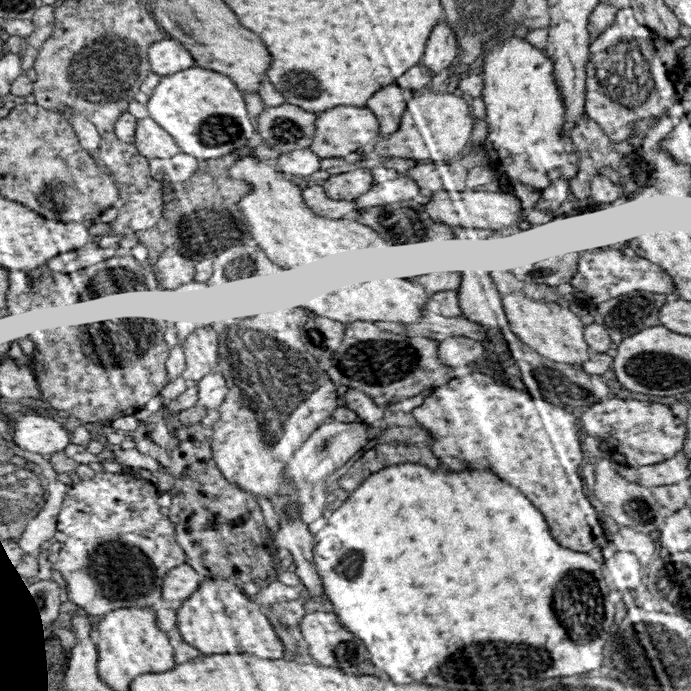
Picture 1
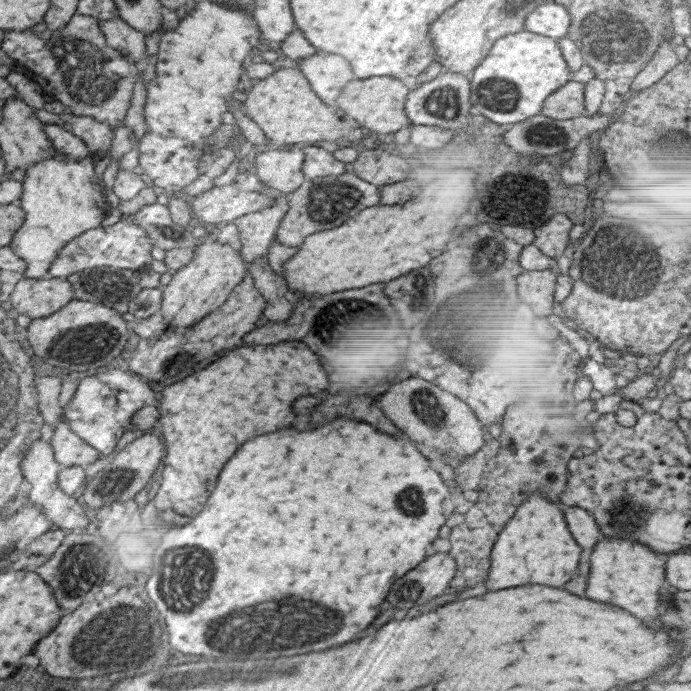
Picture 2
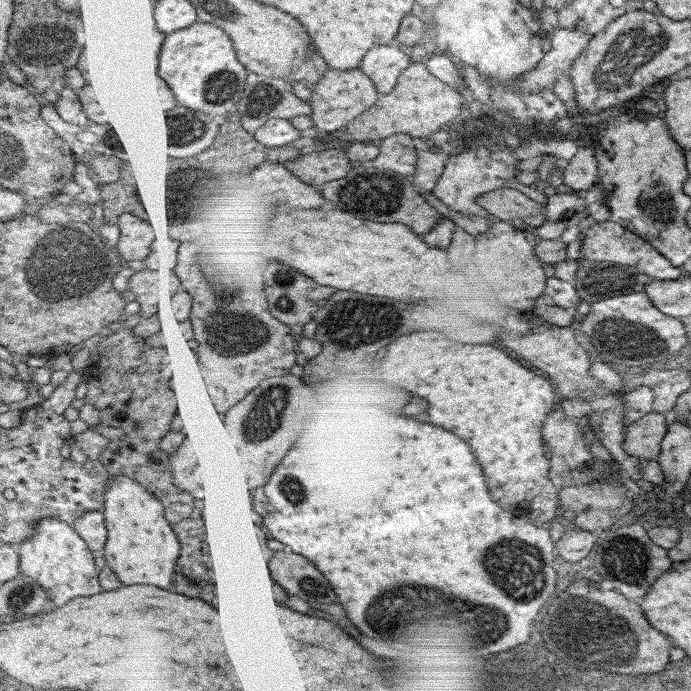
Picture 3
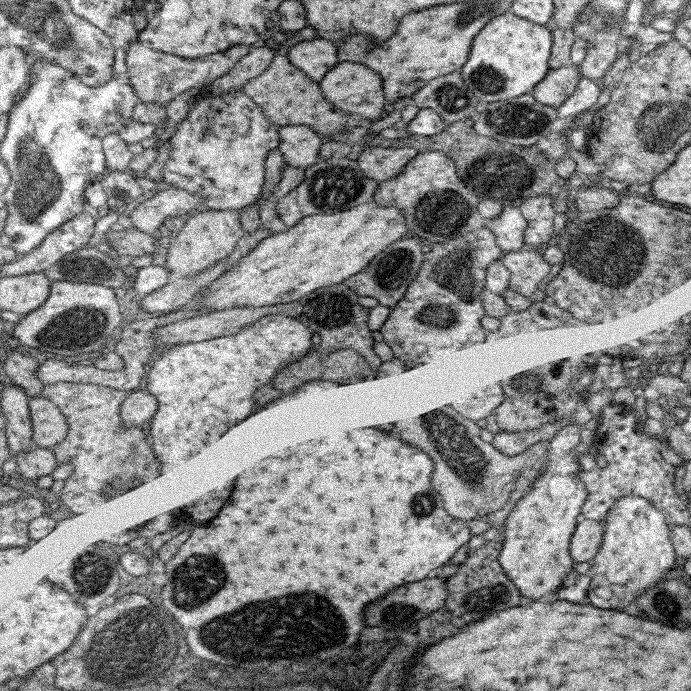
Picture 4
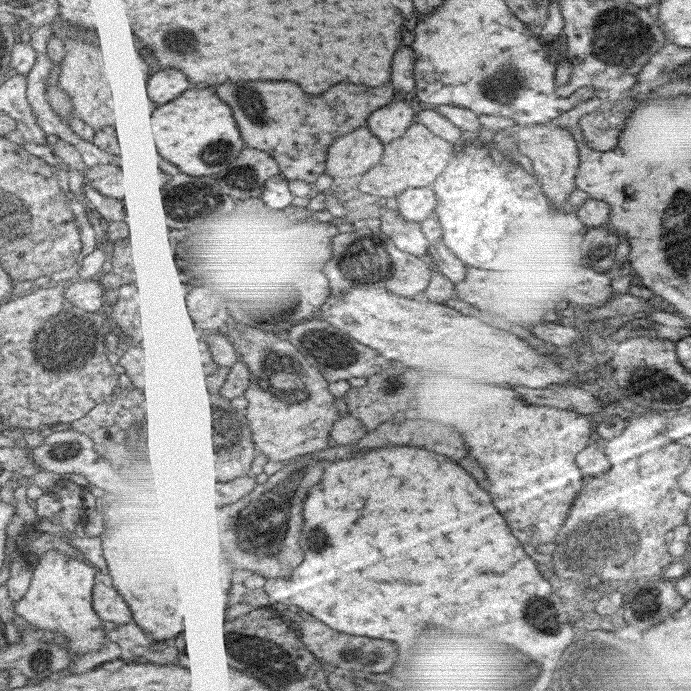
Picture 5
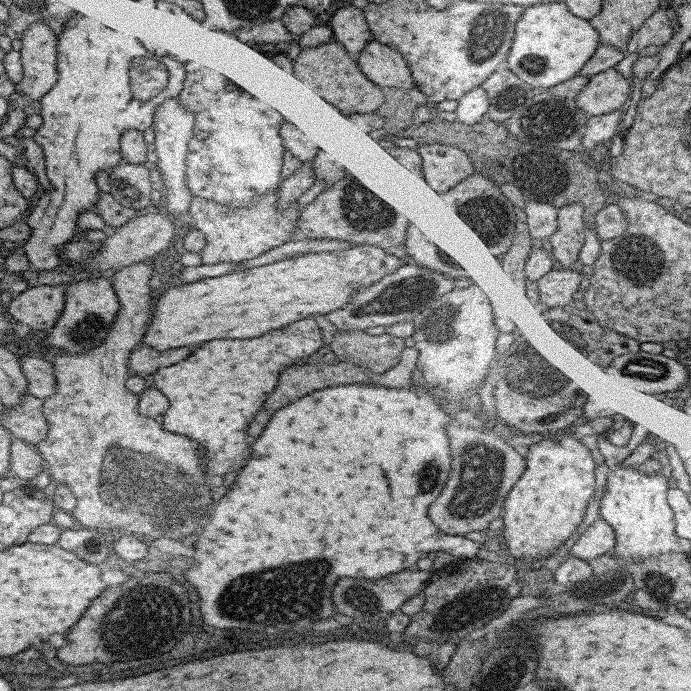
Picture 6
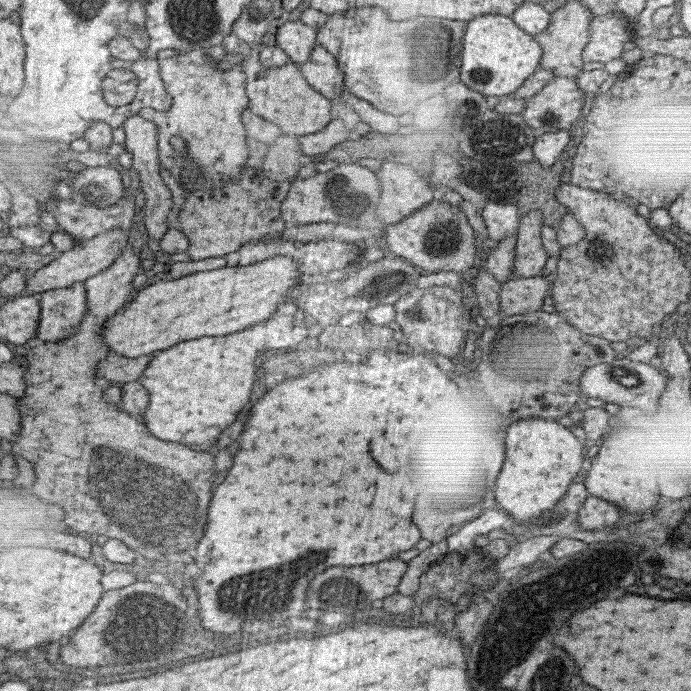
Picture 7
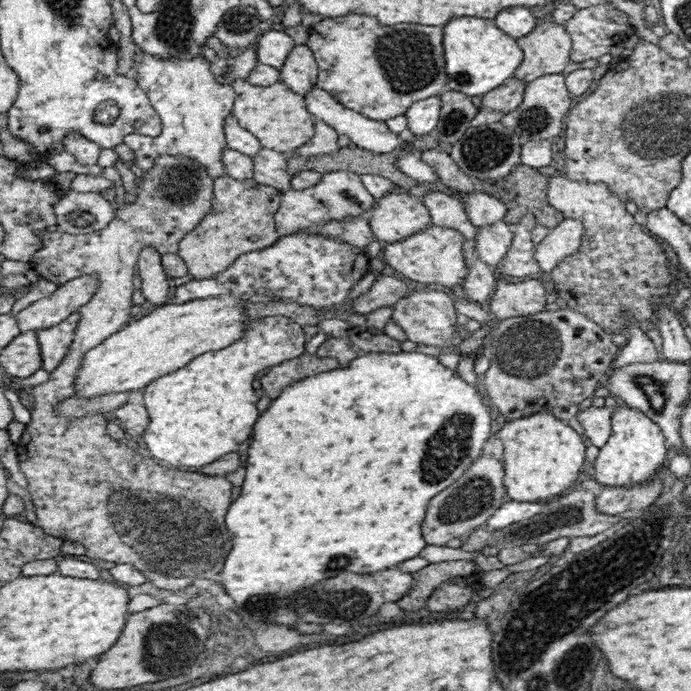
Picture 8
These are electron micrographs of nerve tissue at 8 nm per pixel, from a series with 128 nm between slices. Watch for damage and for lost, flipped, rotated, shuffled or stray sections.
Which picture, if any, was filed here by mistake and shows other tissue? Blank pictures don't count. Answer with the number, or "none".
none

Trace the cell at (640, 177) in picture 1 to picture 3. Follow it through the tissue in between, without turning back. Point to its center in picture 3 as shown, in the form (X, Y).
(641, 169)

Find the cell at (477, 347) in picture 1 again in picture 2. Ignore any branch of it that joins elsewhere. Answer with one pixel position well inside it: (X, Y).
(274, 289)

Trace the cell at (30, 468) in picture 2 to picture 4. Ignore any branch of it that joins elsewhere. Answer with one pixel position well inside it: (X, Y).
(14, 402)

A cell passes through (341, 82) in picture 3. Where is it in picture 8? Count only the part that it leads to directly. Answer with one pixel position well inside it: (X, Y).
(300, 73)

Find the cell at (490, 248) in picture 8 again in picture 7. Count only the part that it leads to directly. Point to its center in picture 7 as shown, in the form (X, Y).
(499, 262)

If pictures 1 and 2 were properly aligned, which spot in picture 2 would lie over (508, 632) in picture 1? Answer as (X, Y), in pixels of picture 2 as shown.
(255, 601)

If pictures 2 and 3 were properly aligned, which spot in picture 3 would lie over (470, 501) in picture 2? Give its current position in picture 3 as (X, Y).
(199, 505)

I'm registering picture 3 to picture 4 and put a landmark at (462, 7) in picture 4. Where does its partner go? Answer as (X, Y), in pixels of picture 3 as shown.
(250, 9)

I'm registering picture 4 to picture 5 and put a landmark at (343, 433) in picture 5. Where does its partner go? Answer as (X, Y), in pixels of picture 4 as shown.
(382, 352)

